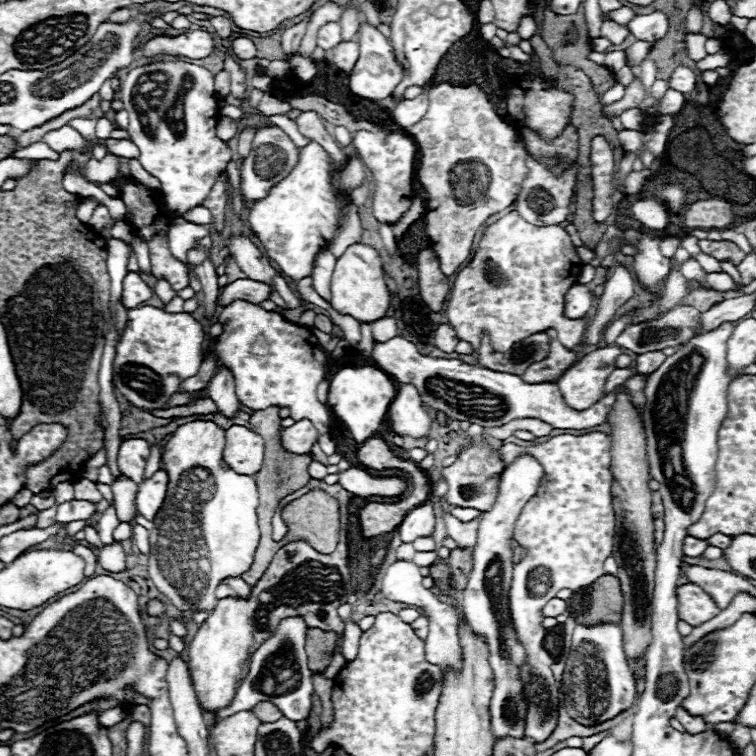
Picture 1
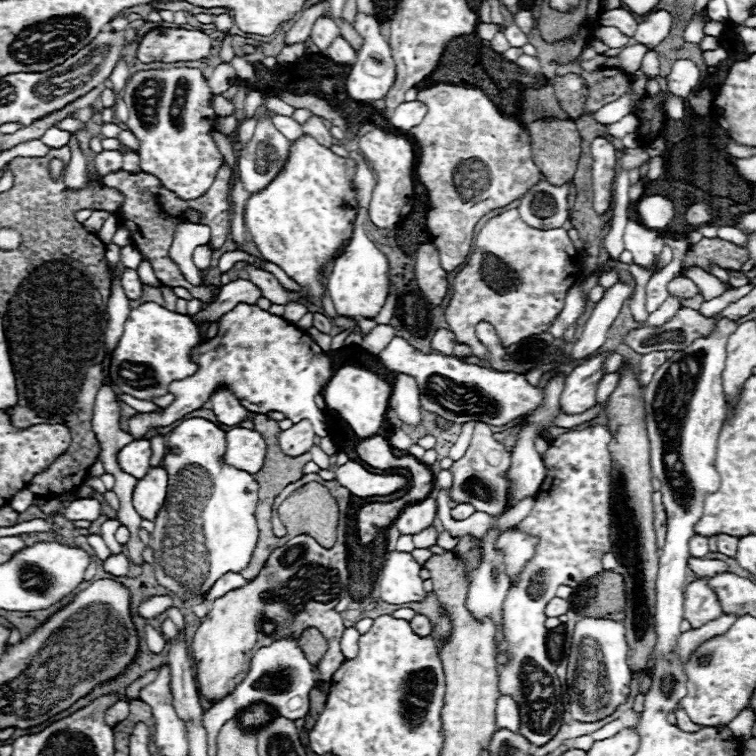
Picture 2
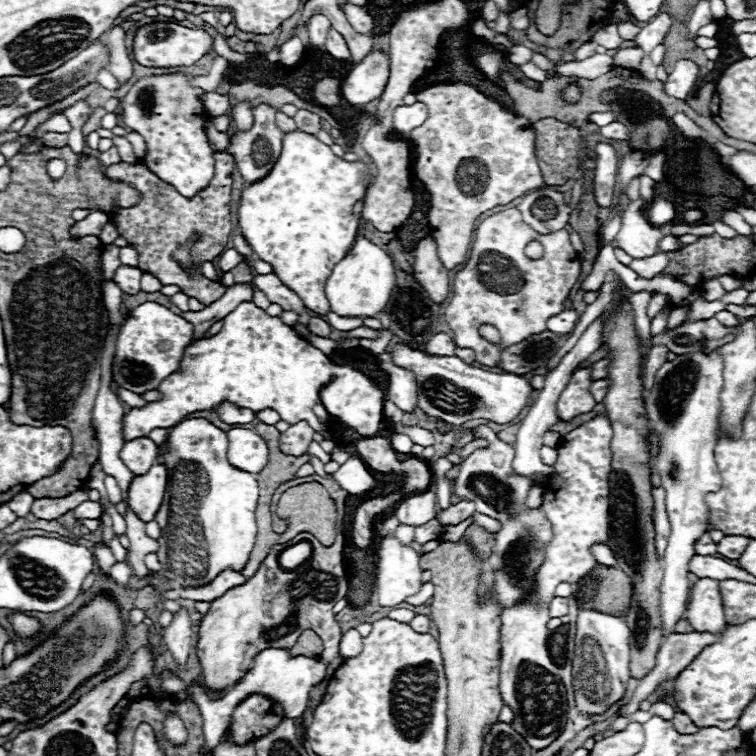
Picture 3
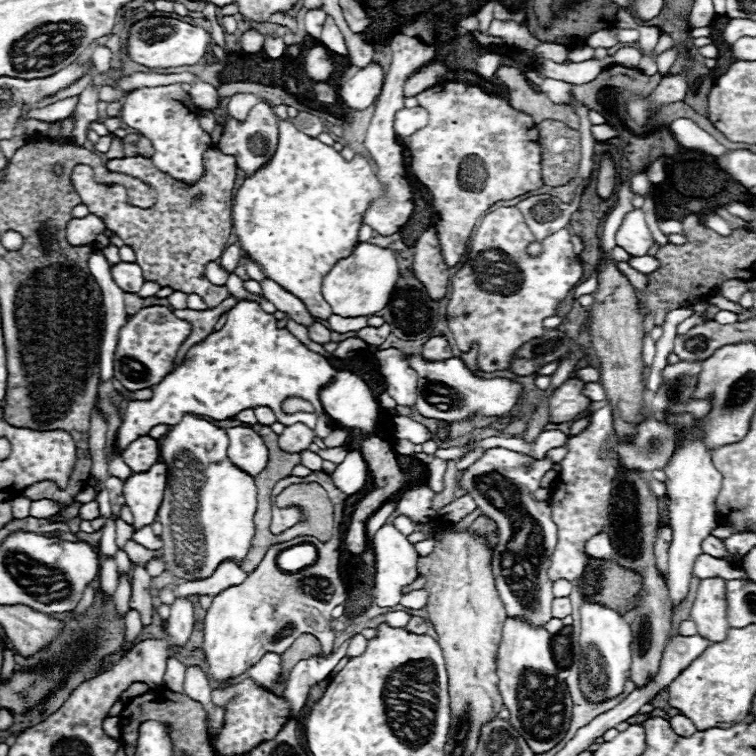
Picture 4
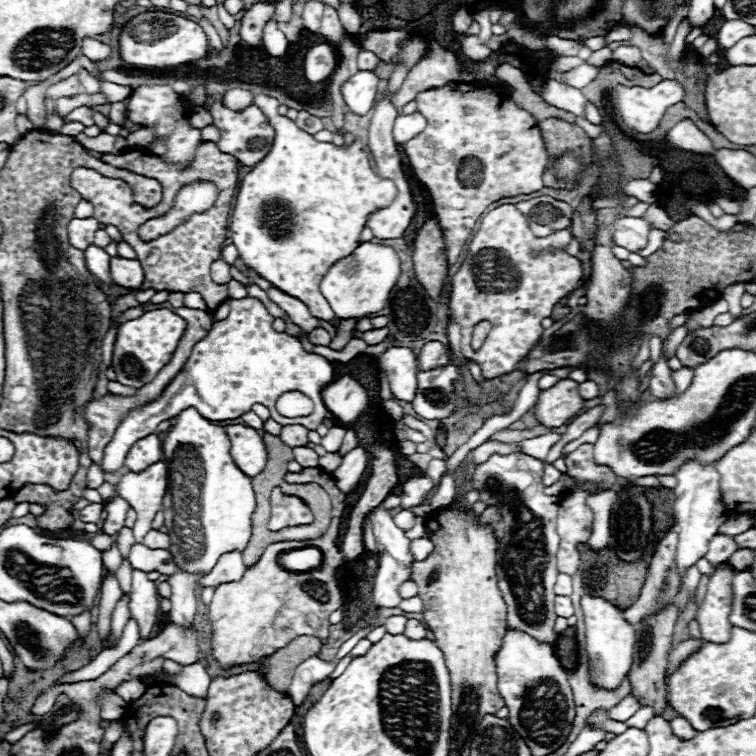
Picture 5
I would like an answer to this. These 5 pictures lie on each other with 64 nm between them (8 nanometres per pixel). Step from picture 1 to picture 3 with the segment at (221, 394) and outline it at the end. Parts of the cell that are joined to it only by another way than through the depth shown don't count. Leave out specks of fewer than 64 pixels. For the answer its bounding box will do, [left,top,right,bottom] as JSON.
[216,400,254,424]

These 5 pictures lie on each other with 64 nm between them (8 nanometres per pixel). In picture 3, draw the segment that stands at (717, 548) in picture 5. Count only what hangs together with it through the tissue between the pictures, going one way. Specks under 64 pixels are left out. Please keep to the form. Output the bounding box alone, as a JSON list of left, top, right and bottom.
[694,534,716,556]

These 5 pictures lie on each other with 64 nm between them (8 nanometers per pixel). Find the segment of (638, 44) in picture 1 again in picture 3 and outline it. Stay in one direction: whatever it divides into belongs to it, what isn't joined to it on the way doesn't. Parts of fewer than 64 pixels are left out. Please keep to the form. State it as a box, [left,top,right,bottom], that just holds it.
[614,46,644,70]

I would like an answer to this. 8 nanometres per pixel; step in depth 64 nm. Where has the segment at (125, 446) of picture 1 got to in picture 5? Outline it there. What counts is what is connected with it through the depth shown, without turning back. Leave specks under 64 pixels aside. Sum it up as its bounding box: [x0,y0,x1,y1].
[124,434,162,472]

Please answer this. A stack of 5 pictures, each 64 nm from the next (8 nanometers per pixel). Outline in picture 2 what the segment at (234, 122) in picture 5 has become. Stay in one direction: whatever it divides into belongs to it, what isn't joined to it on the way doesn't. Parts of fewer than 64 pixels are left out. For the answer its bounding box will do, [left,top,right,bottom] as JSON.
[236,118,290,194]

